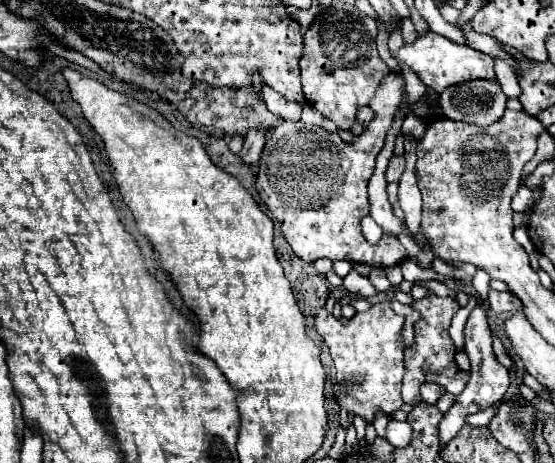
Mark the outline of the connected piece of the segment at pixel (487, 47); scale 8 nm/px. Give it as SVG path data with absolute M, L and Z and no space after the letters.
M468 22L462 26L462 32L464 32L464 36L466 36L466 44L470 44L472 48L476 48L476 50L488 54L488 56L500 56L500 58L504 58L506 62L510 62L510 66L514 66L514 62L510 60L510 56L498 46L498 42L496 42L494 38L472 32L472 28L470 28Z

